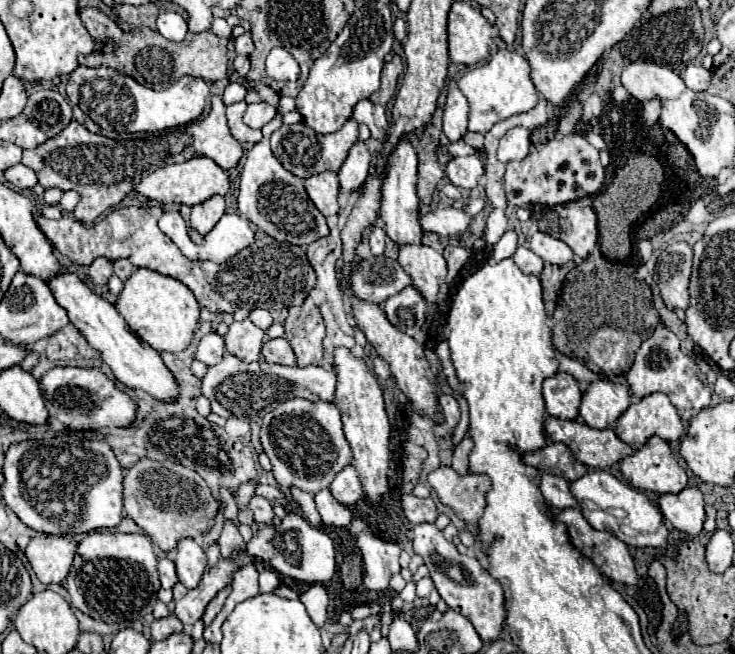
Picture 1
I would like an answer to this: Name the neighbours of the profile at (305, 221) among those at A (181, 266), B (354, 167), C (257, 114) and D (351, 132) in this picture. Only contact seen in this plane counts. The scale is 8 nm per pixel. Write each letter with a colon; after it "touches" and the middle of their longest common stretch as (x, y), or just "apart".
A: touches (278, 240)
B: apart
C: touches (269, 121)
D: touches (277, 157)

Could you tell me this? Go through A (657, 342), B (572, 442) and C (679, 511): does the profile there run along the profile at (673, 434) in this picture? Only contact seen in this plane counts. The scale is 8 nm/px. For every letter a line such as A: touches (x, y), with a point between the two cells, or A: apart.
A: touches (667, 396)
B: touches (622, 440)
C: apart

